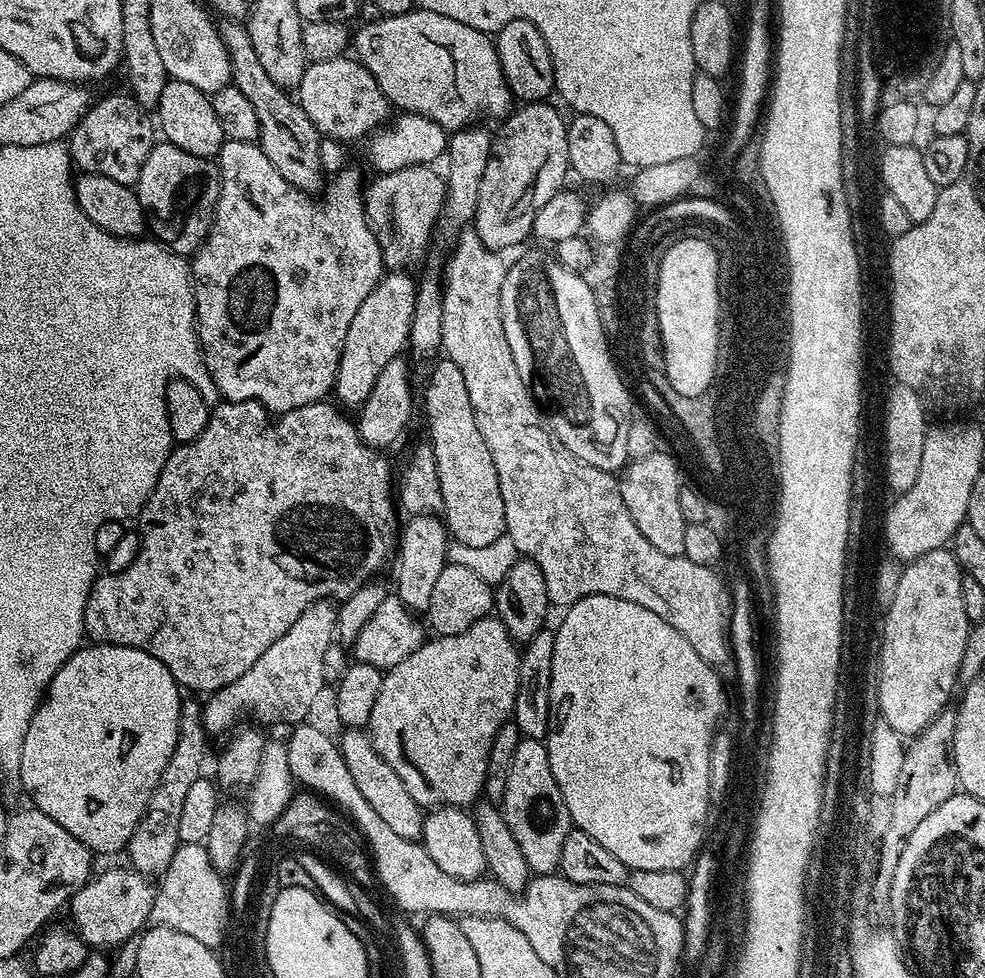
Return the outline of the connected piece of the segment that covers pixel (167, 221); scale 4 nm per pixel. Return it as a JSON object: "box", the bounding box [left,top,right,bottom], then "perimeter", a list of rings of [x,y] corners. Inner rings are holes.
{"box":[134,142,220,258],"perimeter":[[[156,142],[153,143],[142,166],[142,174],[136,179],[134,191],[140,199],[140,205],[144,207],[146,224],[151,235],[174,254],[188,258],[208,239],[208,231],[212,229],[212,219],[216,213],[220,193],[220,165],[215,159],[207,156],[190,154],[167,142]]]}

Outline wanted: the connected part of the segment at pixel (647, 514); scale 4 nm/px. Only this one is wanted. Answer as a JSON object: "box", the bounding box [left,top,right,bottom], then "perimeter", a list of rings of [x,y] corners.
{"box":[619,450,686,556],"perimeter":[[[657,450],[654,454],[650,454],[650,458],[631,461],[623,469],[619,482],[622,502],[626,502],[626,510],[630,510],[630,518],[634,518],[634,526],[642,530],[646,542],[662,550],[662,554],[683,556],[686,550],[686,524],[679,506],[682,481],[675,458],[664,450]]]}

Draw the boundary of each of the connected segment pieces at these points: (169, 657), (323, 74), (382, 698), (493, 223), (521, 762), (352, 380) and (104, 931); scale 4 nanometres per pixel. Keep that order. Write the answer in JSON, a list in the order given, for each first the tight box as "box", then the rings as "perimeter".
[{"box":[84,400,398,694],"perimeter":[[[233,400],[231,402],[220,402],[212,408],[210,414],[210,422],[206,424],[206,430],[202,430],[202,434],[198,434],[198,438],[189,444],[176,444],[173,447],[172,453],[166,458],[166,466],[162,466],[162,474],[158,478],[158,482],[154,486],[154,490],[146,498],[146,502],[142,506],[140,515],[138,517],[138,535],[140,537],[140,549],[138,550],[138,558],[134,558],[134,562],[126,570],[121,572],[108,572],[101,575],[96,583],[92,586],[92,593],[88,595],[86,602],[86,610],[84,611],[84,630],[89,641],[97,644],[113,644],[114,646],[122,646],[123,648],[137,648],[146,654],[150,654],[150,658],[158,658],[158,662],[162,662],[162,666],[166,666],[166,670],[170,670],[172,677],[176,679],[177,684],[181,689],[190,691],[192,694],[200,694],[196,692],[204,692],[203,694],[211,694],[219,691],[220,688],[229,686],[236,678],[242,677],[242,674],[250,670],[254,662],[265,654],[274,642],[282,638],[290,626],[298,621],[298,616],[306,610],[308,604],[312,604],[318,600],[329,600],[332,602],[339,602],[350,598],[352,594],[369,580],[379,577],[380,571],[384,567],[389,567],[390,561],[395,557],[398,549],[398,520],[396,524],[396,512],[398,513],[398,504],[394,499],[394,478],[392,482],[392,468],[388,465],[388,460],[383,451],[366,446],[366,442],[362,442],[360,431],[356,428],[355,423],[350,419],[347,420],[343,416],[345,413],[341,411],[335,403],[321,402],[319,404],[307,404],[301,408],[295,408],[289,412],[281,412],[273,418],[267,408],[263,408],[258,402],[253,400]]]},{"box":[298,55,390,142],"perimeter":[[[343,55],[330,58],[330,62],[308,64],[300,79],[298,99],[321,137],[341,142],[363,141],[389,119],[390,105],[378,82],[374,82],[374,74],[359,59],[348,59]]]},{"box":[366,618,521,810],"perimeter":[[[485,618],[474,626],[470,626],[470,630],[466,630],[462,634],[425,639],[424,645],[418,650],[414,650],[414,654],[410,654],[410,658],[398,662],[398,666],[384,672],[382,690],[378,690],[378,698],[374,702],[374,711],[370,713],[370,722],[366,731],[372,738],[374,750],[378,750],[378,754],[382,754],[382,758],[386,758],[386,762],[390,762],[390,766],[394,766],[394,774],[398,774],[398,778],[402,778],[406,790],[410,790],[414,802],[418,802],[421,808],[431,810],[447,806],[467,809],[481,799],[484,783],[488,777],[488,759],[490,758],[490,750],[494,746],[494,738],[498,734],[498,730],[502,730],[502,726],[513,719],[516,710],[520,653],[521,649],[516,641],[510,638],[502,621],[495,618]]]},{"box":[474,103,570,253],"perimeter":[[[525,103],[499,125],[500,129],[495,129],[490,158],[478,190],[474,221],[477,238],[493,252],[503,253],[504,248],[529,239],[537,210],[565,187],[564,179],[570,176],[568,126],[565,117],[560,117],[559,110],[550,105]]]},{"box":[502,738,574,874],"perimeter":[[[522,738],[518,742],[514,758],[510,758],[502,811],[504,820],[510,826],[510,834],[514,834],[529,869],[536,874],[555,873],[562,858],[562,844],[573,832],[574,825],[570,810],[566,810],[562,790],[558,790],[558,782],[554,782],[548,745],[544,740]]]},{"box":[334,270,417,409],"perimeter":[[[392,270],[381,276],[374,290],[366,294],[366,302],[358,306],[358,314],[354,314],[350,330],[346,330],[346,342],[342,346],[334,389],[335,399],[345,409],[355,409],[364,404],[366,398],[370,398],[370,390],[374,390],[374,382],[378,374],[382,374],[386,362],[397,359],[408,347],[417,285],[417,281],[411,280],[408,275],[404,270]]]},{"box":[70,866,157,950],"perimeter":[[[131,866],[123,867],[112,868],[109,872],[102,873],[100,877],[97,875],[89,879],[88,883],[83,884],[72,895],[70,924],[76,935],[88,945],[89,949],[116,950],[149,923],[148,915],[157,889],[149,877],[143,876]]]}]

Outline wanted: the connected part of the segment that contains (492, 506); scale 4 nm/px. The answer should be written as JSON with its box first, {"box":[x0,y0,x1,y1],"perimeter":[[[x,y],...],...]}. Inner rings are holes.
{"box":[424,358,506,546],"perimeter":[[[440,358],[431,365],[430,371],[424,388],[424,412],[428,415],[427,439],[434,450],[438,478],[442,482],[442,519],[455,543],[490,546],[490,542],[505,535],[506,526],[506,506],[502,506],[494,458],[490,458],[486,438],[482,438],[482,430],[478,430],[462,370],[458,370],[452,360]]]}

